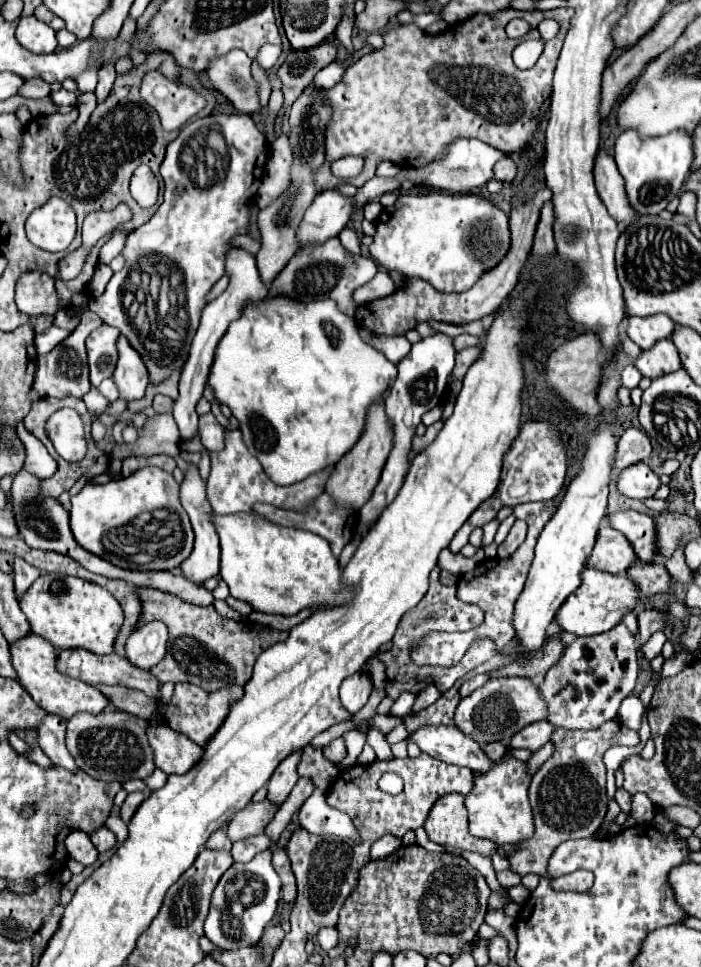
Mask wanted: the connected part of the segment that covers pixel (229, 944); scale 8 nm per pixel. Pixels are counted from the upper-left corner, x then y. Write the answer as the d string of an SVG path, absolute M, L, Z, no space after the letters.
M262 850L246 864L232 864L220 878L214 894L208 918L204 922L204 934L222 950L238 950L252 946L264 934L264 928L274 920L280 900L280 878L272 866L272 850Z

